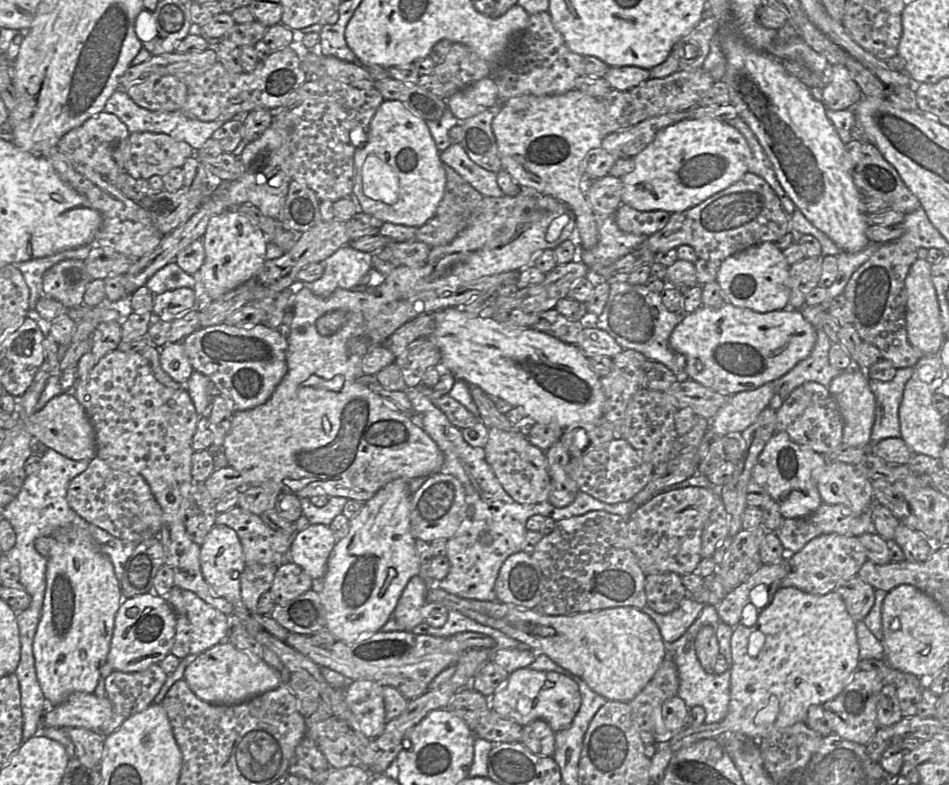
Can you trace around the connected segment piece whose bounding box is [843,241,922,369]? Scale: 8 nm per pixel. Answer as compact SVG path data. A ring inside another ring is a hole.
M899 241L879 245L869 260L852 274L843 293L853 312L853 326L862 341L875 345L882 358L890 361L897 369L914 367L922 357L922 354L908 341L906 330L905 279L911 265L918 259L917 250L913 245L903 245Z

